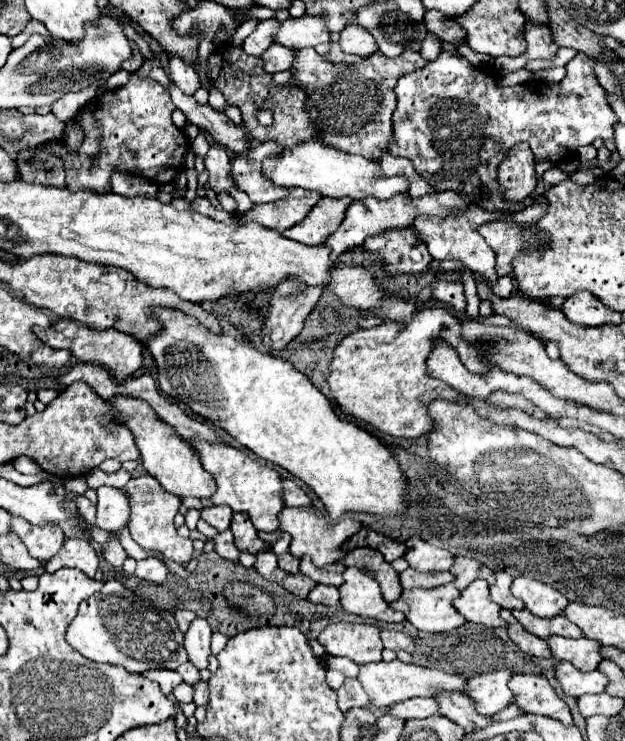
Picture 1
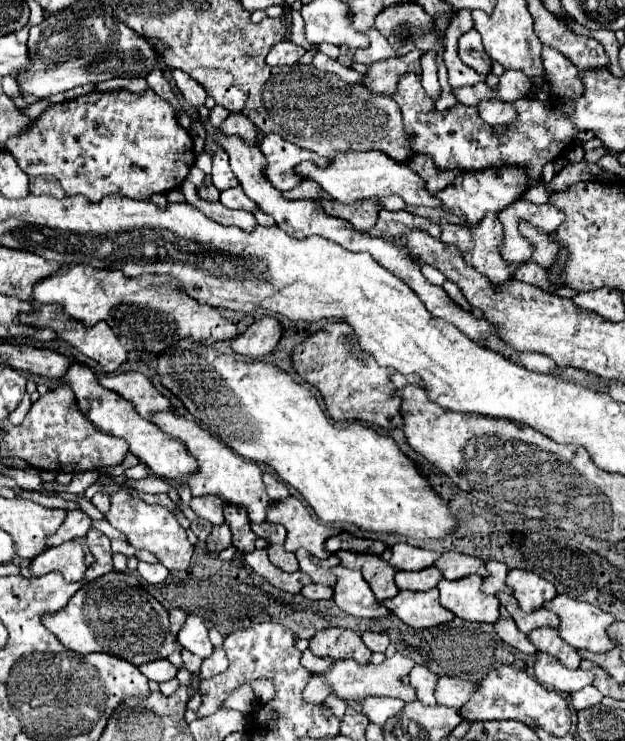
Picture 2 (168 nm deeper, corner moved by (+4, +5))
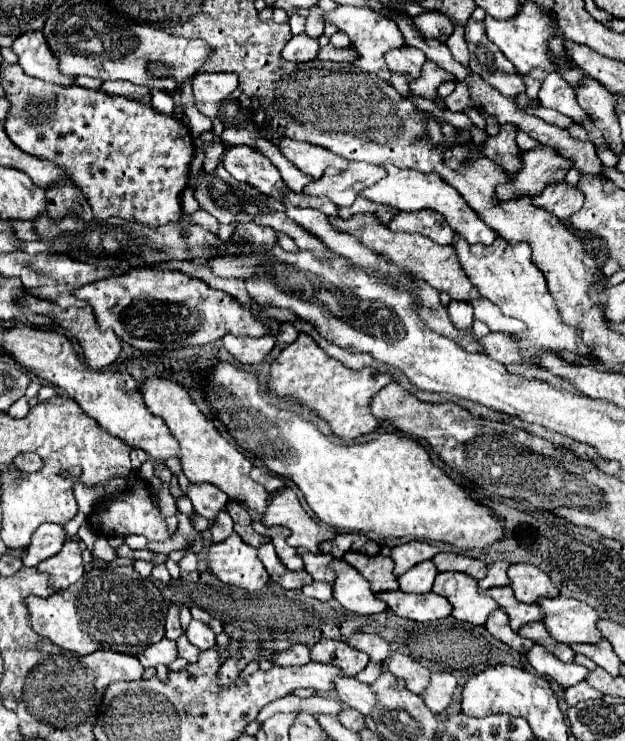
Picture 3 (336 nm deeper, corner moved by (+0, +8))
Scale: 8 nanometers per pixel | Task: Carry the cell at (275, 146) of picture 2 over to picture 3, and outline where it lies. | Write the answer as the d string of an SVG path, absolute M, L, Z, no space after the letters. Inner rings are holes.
M282 139L278 149L300 171L312 175L314 179L320 179L328 167L336 167L336 169L346 169L348 167L348 161L344 157L334 155L332 151L328 151L324 147L318 147L318 145L312 145L312 143Z

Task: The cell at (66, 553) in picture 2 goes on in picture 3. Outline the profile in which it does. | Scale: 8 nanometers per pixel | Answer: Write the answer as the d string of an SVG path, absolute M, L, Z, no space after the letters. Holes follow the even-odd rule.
M74 539L64 541L64 547L50 559L42 561L36 569L50 577L48 585L52 589L56 587L56 591L66 589L72 583L80 581L84 575L84 567L82 567L82 549L80 549L78 541L74 541Z

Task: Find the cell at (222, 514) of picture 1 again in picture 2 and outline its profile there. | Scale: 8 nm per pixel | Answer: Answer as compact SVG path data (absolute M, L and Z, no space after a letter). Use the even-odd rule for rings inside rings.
M200 496L200 498L192 498L190 508L204 520L212 522L212 524L222 524L224 516L222 516L222 506L224 500L218 496Z

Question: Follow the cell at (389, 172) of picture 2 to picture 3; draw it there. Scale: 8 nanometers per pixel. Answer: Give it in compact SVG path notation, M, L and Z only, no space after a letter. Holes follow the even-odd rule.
M390 163L384 165L384 169L388 171L388 175L384 179L380 179L380 183L374 183L372 187L360 191L362 197L376 201L376 203L384 203L390 205L398 211L420 211L420 209L432 209L438 211L446 223L454 229L454 233L458 233L460 237L464 237L468 243L482 243L482 245L490 245L498 239L498 233L494 229L490 229L478 215L476 211L472 211L468 207L468 203L464 203L464 199L460 199L460 193L450 187L448 183L444 183L444 179L436 173L420 173L420 171L412 171L412 169L400 169L400 167L392 167Z

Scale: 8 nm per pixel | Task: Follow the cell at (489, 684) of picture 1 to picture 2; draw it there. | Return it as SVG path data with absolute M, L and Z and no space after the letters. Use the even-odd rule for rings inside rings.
M442 676L438 680L436 688L436 700L442 706L452 706L452 708L462 708L464 702L468 702L480 688L480 682L468 682L460 678L450 678Z

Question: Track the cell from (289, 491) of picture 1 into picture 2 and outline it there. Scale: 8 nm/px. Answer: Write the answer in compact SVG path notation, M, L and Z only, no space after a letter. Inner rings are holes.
M264 474L264 484L266 484L266 492L268 492L272 502L280 502L280 500L290 496L288 486L284 482L280 482L278 478L274 478L272 474Z

